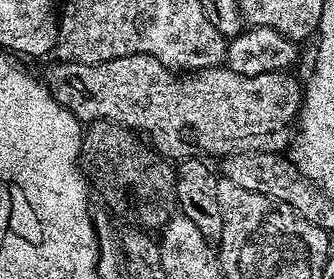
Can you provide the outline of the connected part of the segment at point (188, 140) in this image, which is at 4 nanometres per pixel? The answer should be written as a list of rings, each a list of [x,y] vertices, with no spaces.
[[[143,53],[117,57],[95,65],[63,60],[59,60],[57,64],[47,71],[44,84],[73,117],[83,123],[110,121],[112,124],[132,127],[133,132],[138,135],[147,133],[150,136],[149,144],[154,149],[174,159],[225,159],[256,153],[281,154],[291,148],[298,114],[302,111],[304,85],[290,71],[249,77],[225,67],[215,67],[196,69],[179,75],[160,63],[160,59]]]

